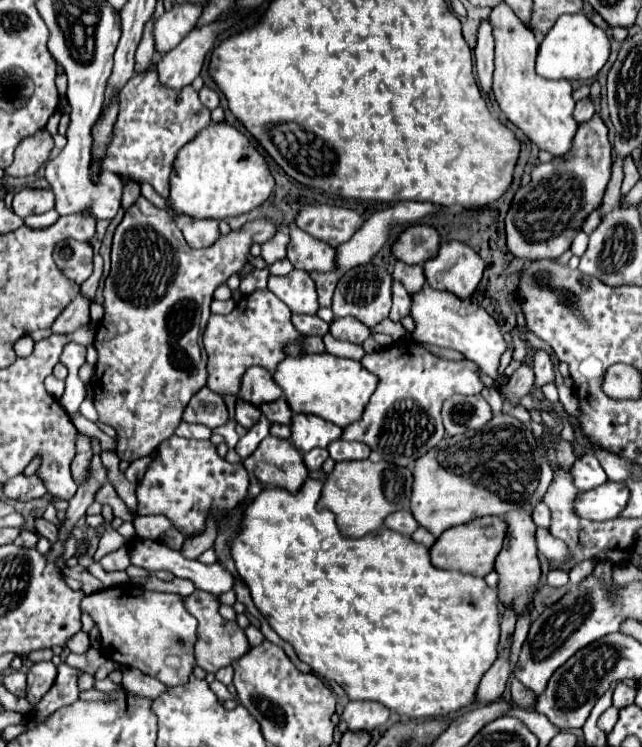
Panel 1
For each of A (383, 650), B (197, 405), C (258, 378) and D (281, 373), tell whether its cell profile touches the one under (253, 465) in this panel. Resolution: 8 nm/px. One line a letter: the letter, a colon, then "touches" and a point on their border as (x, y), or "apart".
A: touches (288, 490)
B: apart
C: apart
D: apart

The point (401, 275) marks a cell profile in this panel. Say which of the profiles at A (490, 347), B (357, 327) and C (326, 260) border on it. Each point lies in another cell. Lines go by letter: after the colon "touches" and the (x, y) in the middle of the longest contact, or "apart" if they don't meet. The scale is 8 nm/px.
A: touches (419, 290)
B: apart
C: apart

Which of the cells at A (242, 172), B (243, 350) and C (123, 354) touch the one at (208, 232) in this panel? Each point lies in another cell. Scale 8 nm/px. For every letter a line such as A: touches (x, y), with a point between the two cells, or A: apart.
A: touches (202, 218)
B: apart
C: touches (191, 246)

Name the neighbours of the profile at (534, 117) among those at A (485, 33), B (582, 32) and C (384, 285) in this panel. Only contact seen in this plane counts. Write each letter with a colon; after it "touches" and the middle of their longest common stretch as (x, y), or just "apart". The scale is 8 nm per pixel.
A: touches (494, 54)
B: touches (543, 76)
C: apart

